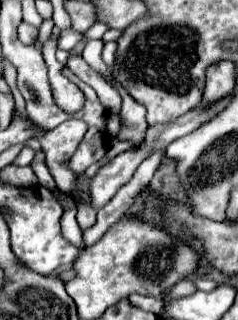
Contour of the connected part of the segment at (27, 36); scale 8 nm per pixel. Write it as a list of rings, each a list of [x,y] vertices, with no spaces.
[[[21,22],[21,26],[19,26],[19,40],[23,42],[23,44],[35,44],[37,42],[37,36],[39,36],[39,30],[35,28],[35,26],[31,26],[31,24],[25,24],[25,22]]]

